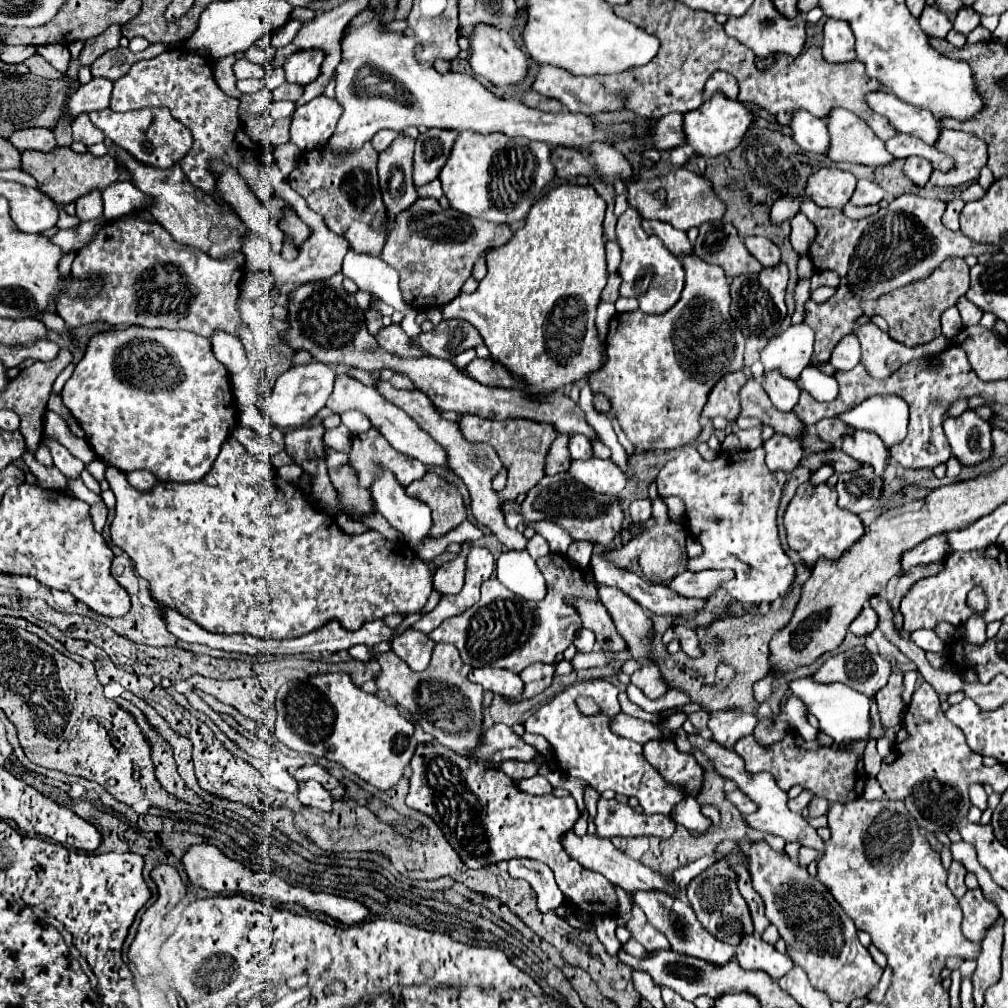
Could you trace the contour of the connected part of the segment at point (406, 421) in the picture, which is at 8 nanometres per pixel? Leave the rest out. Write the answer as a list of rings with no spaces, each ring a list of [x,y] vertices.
[[[335,376],[335,388],[327,400],[327,408],[331,408],[335,414],[343,414],[347,410],[359,410],[363,412],[371,424],[389,440],[389,444],[407,454],[407,456],[413,456],[417,460],[421,460],[423,464],[431,464],[431,466],[445,466],[447,468],[447,458],[445,458],[445,450],[435,442],[431,440],[431,436],[427,436],[417,424],[415,420],[411,420],[403,410],[399,410],[397,406],[393,406],[391,402],[387,402],[383,396],[379,396],[379,392],[351,376]]]

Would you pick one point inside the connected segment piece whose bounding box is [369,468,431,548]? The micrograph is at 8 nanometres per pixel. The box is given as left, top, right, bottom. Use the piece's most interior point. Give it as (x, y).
(412, 518)

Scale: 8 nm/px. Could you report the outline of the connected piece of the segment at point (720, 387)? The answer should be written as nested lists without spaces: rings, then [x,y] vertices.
[[[729,372],[727,376],[723,376],[723,380],[719,380],[719,384],[715,384],[715,388],[711,388],[709,396],[707,396],[707,404],[703,406],[703,414],[707,418],[713,416],[723,416],[725,420],[735,420],[739,416],[739,388],[745,382],[745,374],[739,372]]]

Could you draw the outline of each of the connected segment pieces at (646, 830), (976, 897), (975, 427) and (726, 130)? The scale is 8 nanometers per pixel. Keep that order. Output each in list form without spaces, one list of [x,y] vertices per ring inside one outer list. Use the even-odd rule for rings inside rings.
[[[599,798],[595,816],[597,836],[659,836],[669,838],[675,830],[675,822],[669,816],[645,816],[637,814],[629,804],[619,804],[617,800]]]
[[[967,890],[967,894],[959,900],[959,906],[963,906],[963,936],[973,942],[981,942],[987,934],[987,928],[991,928],[991,924],[995,924],[999,918],[997,906],[987,902],[981,890]]]
[[[965,410],[957,418],[945,418],[943,430],[953,456],[961,464],[977,464],[991,456],[991,426],[975,410]]]
[[[717,92],[715,96],[705,100],[697,110],[683,114],[685,142],[695,150],[695,154],[703,158],[713,158],[713,156],[733,150],[743,138],[745,130],[751,126],[751,120],[753,120],[753,114],[745,104],[725,98],[721,92]]]

